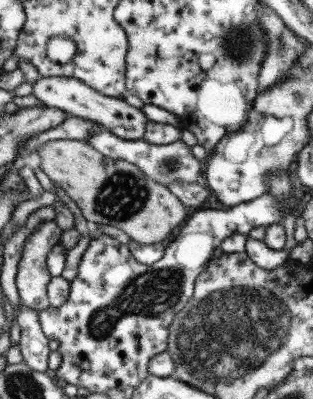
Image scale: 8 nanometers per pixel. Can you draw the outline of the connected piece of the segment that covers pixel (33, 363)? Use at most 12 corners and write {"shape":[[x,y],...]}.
{"shape":[[19,299],[20,351],[31,369],[48,369],[50,354],[38,312]]}

